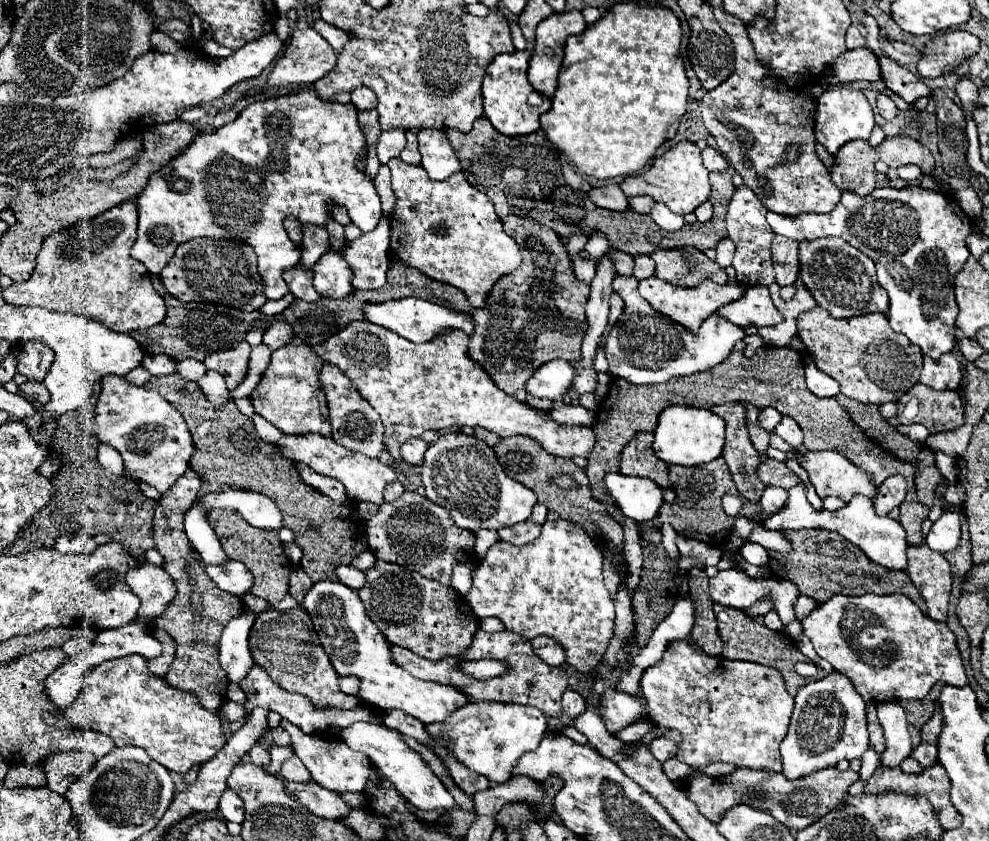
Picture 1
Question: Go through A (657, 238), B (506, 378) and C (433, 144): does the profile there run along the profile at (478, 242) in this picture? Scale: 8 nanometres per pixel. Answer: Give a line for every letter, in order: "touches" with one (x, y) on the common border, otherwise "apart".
A: touches (481, 191)
B: touches (507, 273)
C: touches (435, 179)

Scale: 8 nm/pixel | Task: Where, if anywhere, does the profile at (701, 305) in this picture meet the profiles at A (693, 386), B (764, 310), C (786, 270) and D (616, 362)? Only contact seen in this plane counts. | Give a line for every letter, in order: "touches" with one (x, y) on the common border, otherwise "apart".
A: apart
B: touches (731, 301)
C: apart
D: touches (667, 315)

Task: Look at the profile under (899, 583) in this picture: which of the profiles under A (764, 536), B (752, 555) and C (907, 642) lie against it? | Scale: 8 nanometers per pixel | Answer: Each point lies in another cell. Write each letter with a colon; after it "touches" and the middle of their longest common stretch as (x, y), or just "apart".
A: touches (788, 541)
B: touches (769, 558)
C: touches (878, 595)

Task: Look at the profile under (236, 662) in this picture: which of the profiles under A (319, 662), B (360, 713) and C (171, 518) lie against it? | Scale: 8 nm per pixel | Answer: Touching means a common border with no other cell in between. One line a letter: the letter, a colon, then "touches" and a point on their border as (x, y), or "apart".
A: touches (248, 640)
B: touches (247, 674)
C: touches (219, 643)

